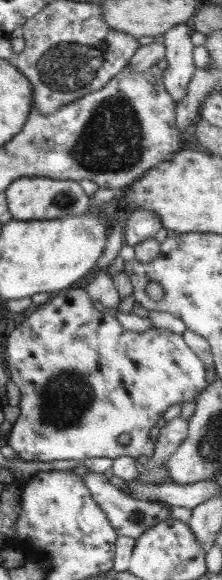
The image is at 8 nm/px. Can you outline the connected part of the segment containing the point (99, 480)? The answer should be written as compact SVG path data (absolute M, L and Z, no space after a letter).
M97 472L83 473L81 478L83 478L85 486L89 488L93 500L105 512L118 536L126 536L136 541L141 535L144 535L143 531L147 531L147 528L153 527L153 524L159 521L167 520L171 515L171 505L161 505L161 503L133 498L129 494L125 494L122 489L111 484L104 474Z

